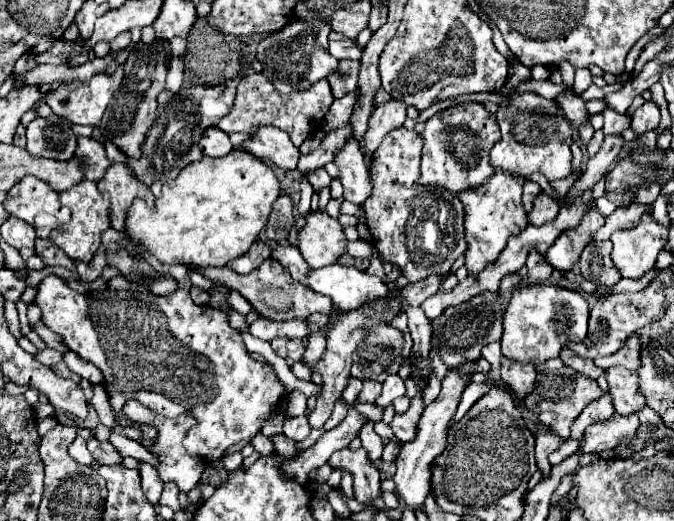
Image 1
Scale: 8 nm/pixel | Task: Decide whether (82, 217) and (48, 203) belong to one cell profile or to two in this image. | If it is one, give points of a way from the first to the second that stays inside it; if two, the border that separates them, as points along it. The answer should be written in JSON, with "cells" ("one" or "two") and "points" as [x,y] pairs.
{"cells":"two","points":[[49,239],[53,230],[66,224],[72,218],[70,207],[65,206],[60,201],[58,193]]}

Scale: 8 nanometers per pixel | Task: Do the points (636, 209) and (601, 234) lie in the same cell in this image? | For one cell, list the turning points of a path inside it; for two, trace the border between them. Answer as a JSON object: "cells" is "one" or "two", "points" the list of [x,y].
{"cells":"one","points":[[618,222]]}

